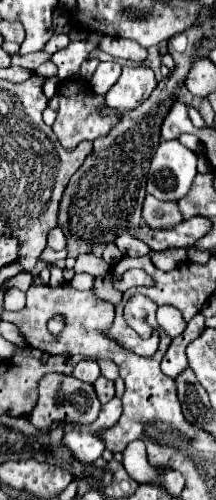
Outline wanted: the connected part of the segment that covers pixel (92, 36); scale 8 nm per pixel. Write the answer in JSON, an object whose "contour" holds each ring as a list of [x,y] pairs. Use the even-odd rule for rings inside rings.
{"contour":[[[90,32],[86,40],[70,42],[66,48],[58,50],[56,54],[50,56],[50,62],[58,66],[58,78],[60,80],[70,80],[70,78],[80,78],[80,66],[88,58],[92,50],[96,50],[100,44],[100,32]]]}

